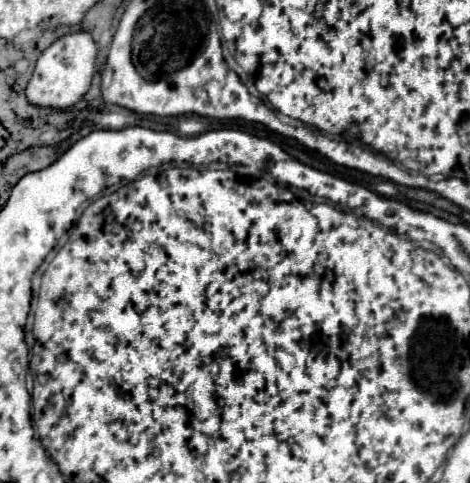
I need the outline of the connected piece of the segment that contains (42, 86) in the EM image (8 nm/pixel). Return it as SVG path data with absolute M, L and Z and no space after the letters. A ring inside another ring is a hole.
M71 32L57 38L49 48L45 48L37 60L35 72L27 84L27 100L37 106L51 106L51 108L69 108L81 100L81 96L89 90L91 78L95 72L95 58L97 58L97 44L91 32Z

